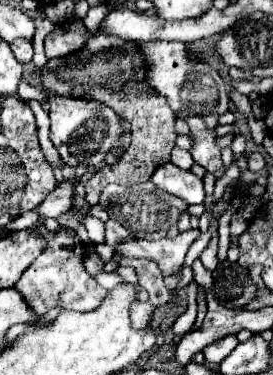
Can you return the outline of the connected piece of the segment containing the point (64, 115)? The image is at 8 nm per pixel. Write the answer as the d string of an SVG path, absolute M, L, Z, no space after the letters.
M49 97L47 99L51 109L51 141L59 151L61 159L69 165L97 165L105 161L111 141L119 135L119 121L117 113L103 103L85 101L85 99L69 99L69 97Z

